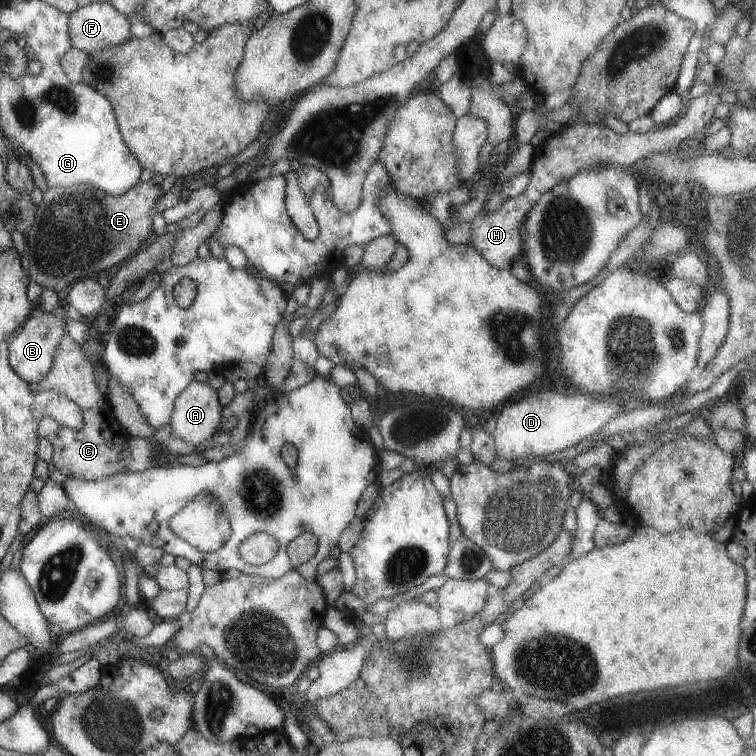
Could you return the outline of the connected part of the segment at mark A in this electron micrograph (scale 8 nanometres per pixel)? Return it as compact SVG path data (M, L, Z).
M192 381L173 402L171 435L191 445L205 442L218 432L221 411L216 391L208 383Z

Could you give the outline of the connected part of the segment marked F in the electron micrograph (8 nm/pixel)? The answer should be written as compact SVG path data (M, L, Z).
M93 2L93 4L78 7L68 15L67 35L70 47L91 55L107 46L126 42L131 37L129 18L116 12L107 2Z

